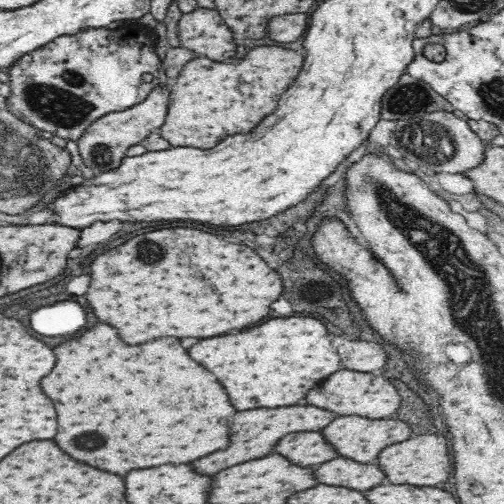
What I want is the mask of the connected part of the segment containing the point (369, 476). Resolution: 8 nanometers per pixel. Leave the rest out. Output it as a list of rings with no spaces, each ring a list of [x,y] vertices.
[[[334,458],[332,462],[324,462],[316,476],[322,484],[330,486],[348,486],[352,490],[368,490],[382,482],[384,474],[378,466],[366,466],[360,462],[352,462],[348,458]]]

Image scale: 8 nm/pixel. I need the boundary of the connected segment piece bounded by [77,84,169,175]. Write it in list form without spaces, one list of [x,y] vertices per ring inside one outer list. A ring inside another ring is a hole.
[[[168,86],[152,89],[152,92],[137,105],[131,106],[120,112],[109,112],[98,118],[84,131],[84,134],[77,140],[78,152],[86,168],[90,168],[94,175],[103,174],[105,171],[117,170],[122,159],[126,157],[126,150],[134,144],[141,142],[150,133],[156,131],[164,124],[166,110],[169,105]]]

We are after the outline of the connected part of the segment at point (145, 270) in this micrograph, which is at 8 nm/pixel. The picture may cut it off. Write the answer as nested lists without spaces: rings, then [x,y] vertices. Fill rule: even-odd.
[[[164,228],[134,236],[118,248],[98,256],[92,262],[92,280],[86,294],[100,322],[114,324],[122,340],[130,346],[154,338],[210,338],[228,330],[246,328],[268,316],[270,304],[282,294],[282,280],[266,262],[248,246],[224,242],[214,234],[194,228]]]

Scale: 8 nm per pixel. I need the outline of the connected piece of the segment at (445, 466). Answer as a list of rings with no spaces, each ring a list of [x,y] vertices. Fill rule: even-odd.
[[[424,434],[424,436],[410,438],[406,442],[384,448],[384,452],[378,456],[378,464],[386,472],[386,478],[390,484],[436,486],[440,482],[446,482],[452,474],[452,458],[448,452],[450,450],[448,450],[448,442],[444,436]]]

